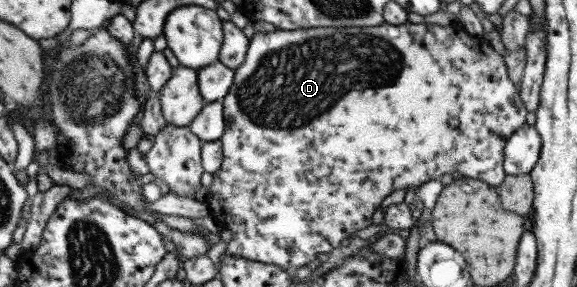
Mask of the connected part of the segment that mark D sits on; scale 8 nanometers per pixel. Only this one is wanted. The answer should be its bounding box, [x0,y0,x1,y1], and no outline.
[205,22,527,271]

